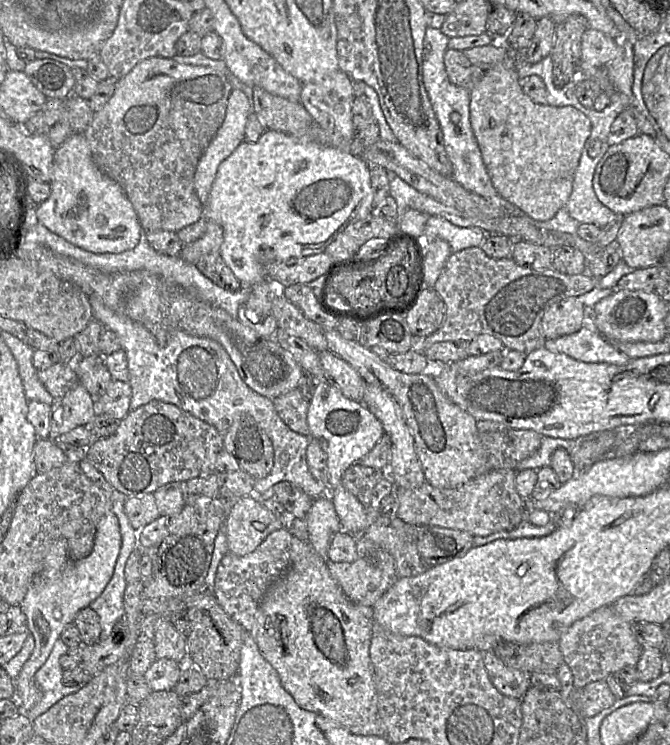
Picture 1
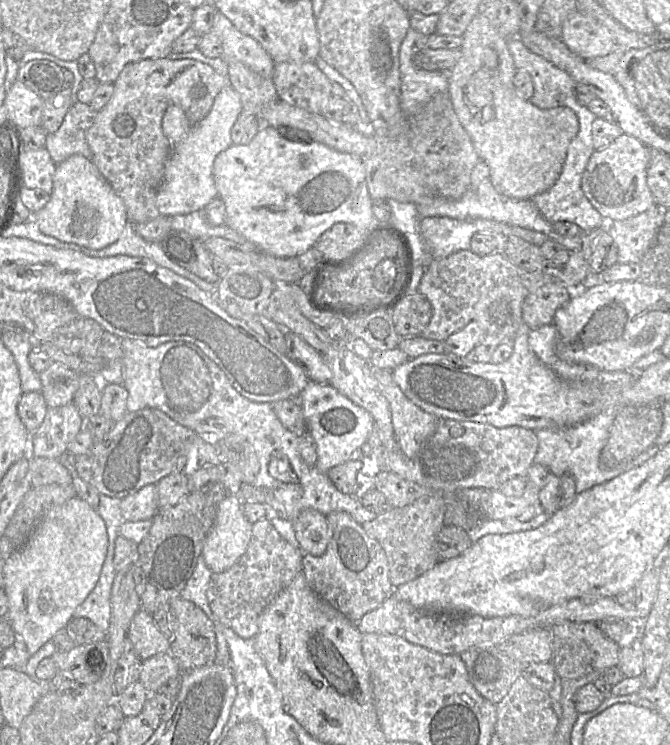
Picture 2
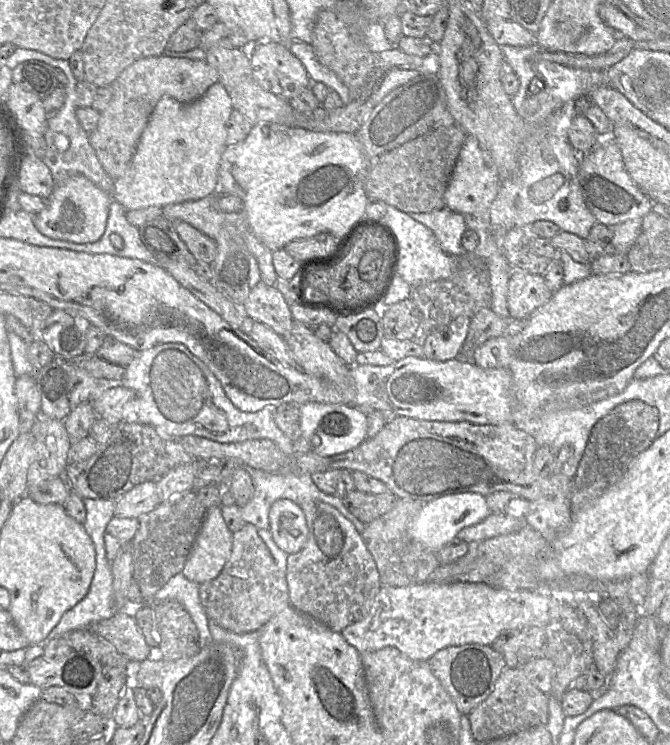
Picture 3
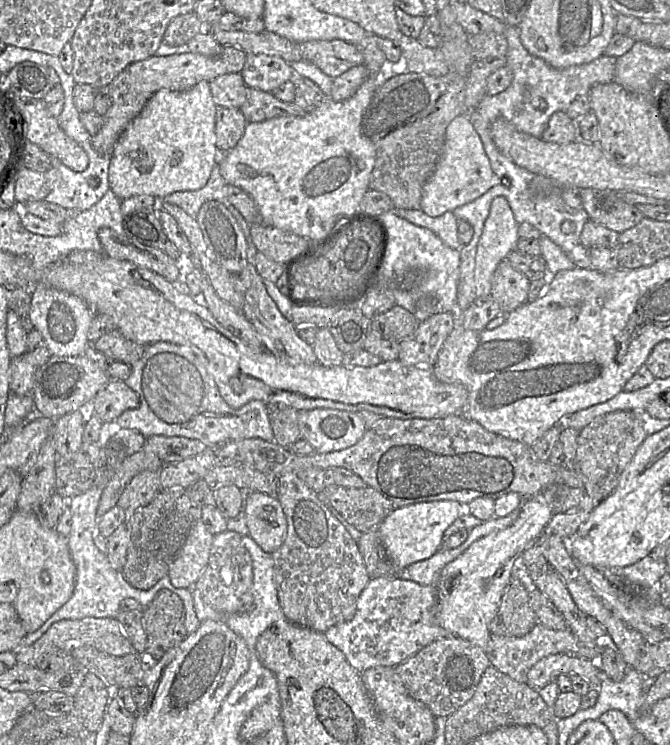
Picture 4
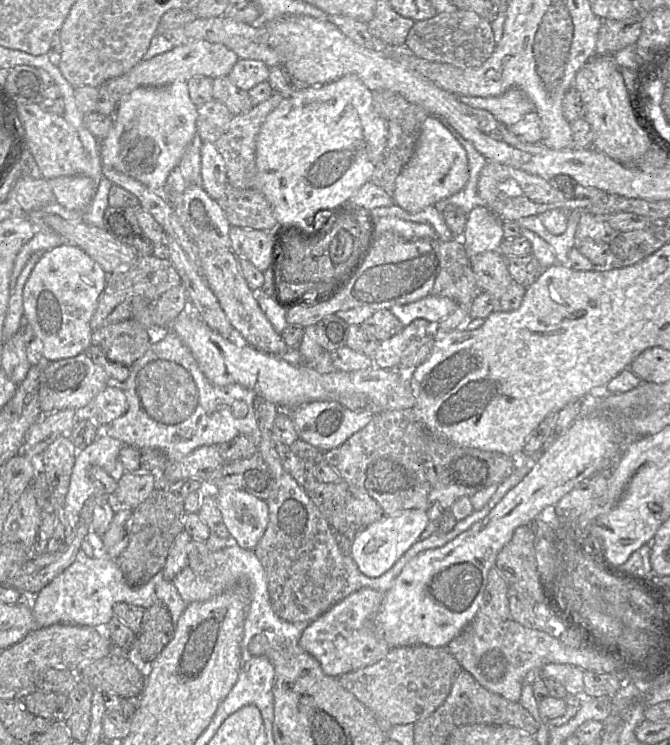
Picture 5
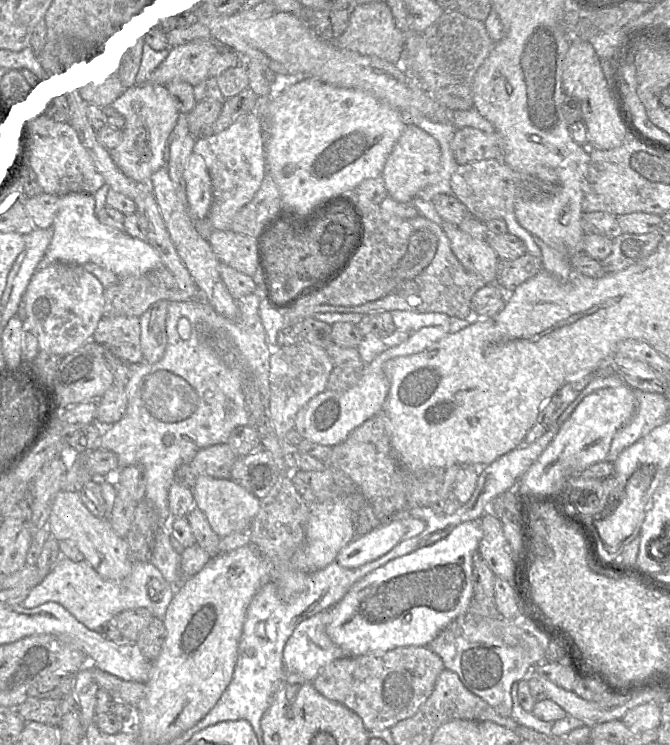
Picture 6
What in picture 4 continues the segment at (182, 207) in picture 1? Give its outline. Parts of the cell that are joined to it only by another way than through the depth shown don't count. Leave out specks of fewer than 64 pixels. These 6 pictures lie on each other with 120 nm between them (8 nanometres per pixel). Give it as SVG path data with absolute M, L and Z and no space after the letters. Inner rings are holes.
M225 45L217 56L189 52L170 56L151 56L130 64L108 85L112 104L103 116L100 131L91 139L94 149L100 154L111 155L121 134L157 91L161 89L183 91L201 81L211 81L225 74L239 73L245 65L245 60L246 54L243 51Z

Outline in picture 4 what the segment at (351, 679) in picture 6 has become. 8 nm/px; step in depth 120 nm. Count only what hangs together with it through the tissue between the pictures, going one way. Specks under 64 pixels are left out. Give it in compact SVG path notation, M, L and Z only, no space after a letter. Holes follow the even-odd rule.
M457 637L435 640L395 667L408 694L426 705L435 718L445 718L472 698L485 670L490 666L481 647Z

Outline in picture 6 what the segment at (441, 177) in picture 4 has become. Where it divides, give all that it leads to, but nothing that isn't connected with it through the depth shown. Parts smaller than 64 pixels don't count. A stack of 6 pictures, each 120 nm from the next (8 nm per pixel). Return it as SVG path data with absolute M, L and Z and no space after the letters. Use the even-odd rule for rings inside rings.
M406 125L381 174L388 195L402 203L412 202L423 188L441 181L442 153L438 141L416 125Z

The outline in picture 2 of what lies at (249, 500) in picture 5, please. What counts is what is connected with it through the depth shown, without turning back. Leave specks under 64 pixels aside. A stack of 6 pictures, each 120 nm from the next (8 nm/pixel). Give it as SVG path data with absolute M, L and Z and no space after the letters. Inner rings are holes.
M306 509L291 521L300 549L313 556L323 555L330 541L326 516L316 510Z

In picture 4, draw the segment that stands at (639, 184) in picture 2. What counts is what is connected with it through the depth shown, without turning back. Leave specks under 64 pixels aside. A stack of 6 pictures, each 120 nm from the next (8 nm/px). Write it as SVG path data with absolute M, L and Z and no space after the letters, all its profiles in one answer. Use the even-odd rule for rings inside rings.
M584 188L577 193L589 219L617 233L634 227L644 217L616 191Z

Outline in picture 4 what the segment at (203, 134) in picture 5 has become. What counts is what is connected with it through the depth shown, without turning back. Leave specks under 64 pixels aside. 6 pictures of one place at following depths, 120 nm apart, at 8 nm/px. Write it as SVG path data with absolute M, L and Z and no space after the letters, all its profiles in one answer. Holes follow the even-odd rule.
M217 107L215 134L219 153L228 152L237 145L247 124L239 109Z

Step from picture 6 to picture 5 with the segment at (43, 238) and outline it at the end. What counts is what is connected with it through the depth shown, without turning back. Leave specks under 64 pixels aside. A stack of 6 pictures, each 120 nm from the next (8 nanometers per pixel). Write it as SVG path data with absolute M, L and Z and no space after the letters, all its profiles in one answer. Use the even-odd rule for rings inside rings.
M36 252L30 256L20 275L17 278L14 289L10 293L8 308L3 326L4 342L17 333L21 327L20 322L24 315L23 289L35 264L44 252Z

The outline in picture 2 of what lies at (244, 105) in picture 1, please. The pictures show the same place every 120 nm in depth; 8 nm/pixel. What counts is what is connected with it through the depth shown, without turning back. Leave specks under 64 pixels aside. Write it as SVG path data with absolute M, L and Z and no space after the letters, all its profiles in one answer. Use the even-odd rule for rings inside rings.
M230 85L218 93L208 115L195 125L191 126L180 107L170 105L166 109L162 130L173 147L156 193L156 207L161 215L172 217L203 210L217 197L213 164L216 157L232 145L231 128L241 111L240 96Z

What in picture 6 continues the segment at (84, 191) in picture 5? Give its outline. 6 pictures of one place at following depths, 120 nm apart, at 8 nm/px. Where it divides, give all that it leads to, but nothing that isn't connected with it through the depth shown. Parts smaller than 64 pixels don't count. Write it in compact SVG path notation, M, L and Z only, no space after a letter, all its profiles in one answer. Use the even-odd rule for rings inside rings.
M72 192L59 196L58 200L59 207L51 226L52 239L43 261L94 263L119 278L140 275L162 265L157 251L144 238L132 237L98 220L93 193Z

